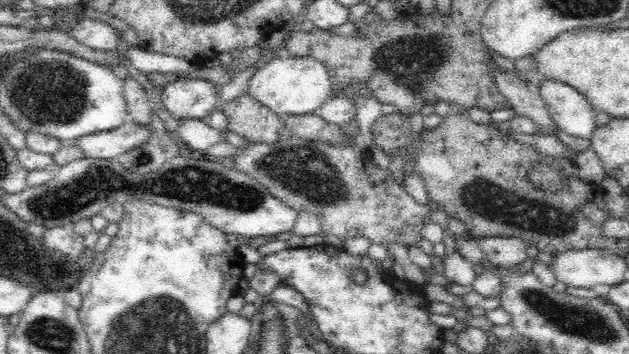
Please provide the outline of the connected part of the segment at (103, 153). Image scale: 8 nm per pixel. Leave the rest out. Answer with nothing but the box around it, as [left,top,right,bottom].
[74,122,153,159]

